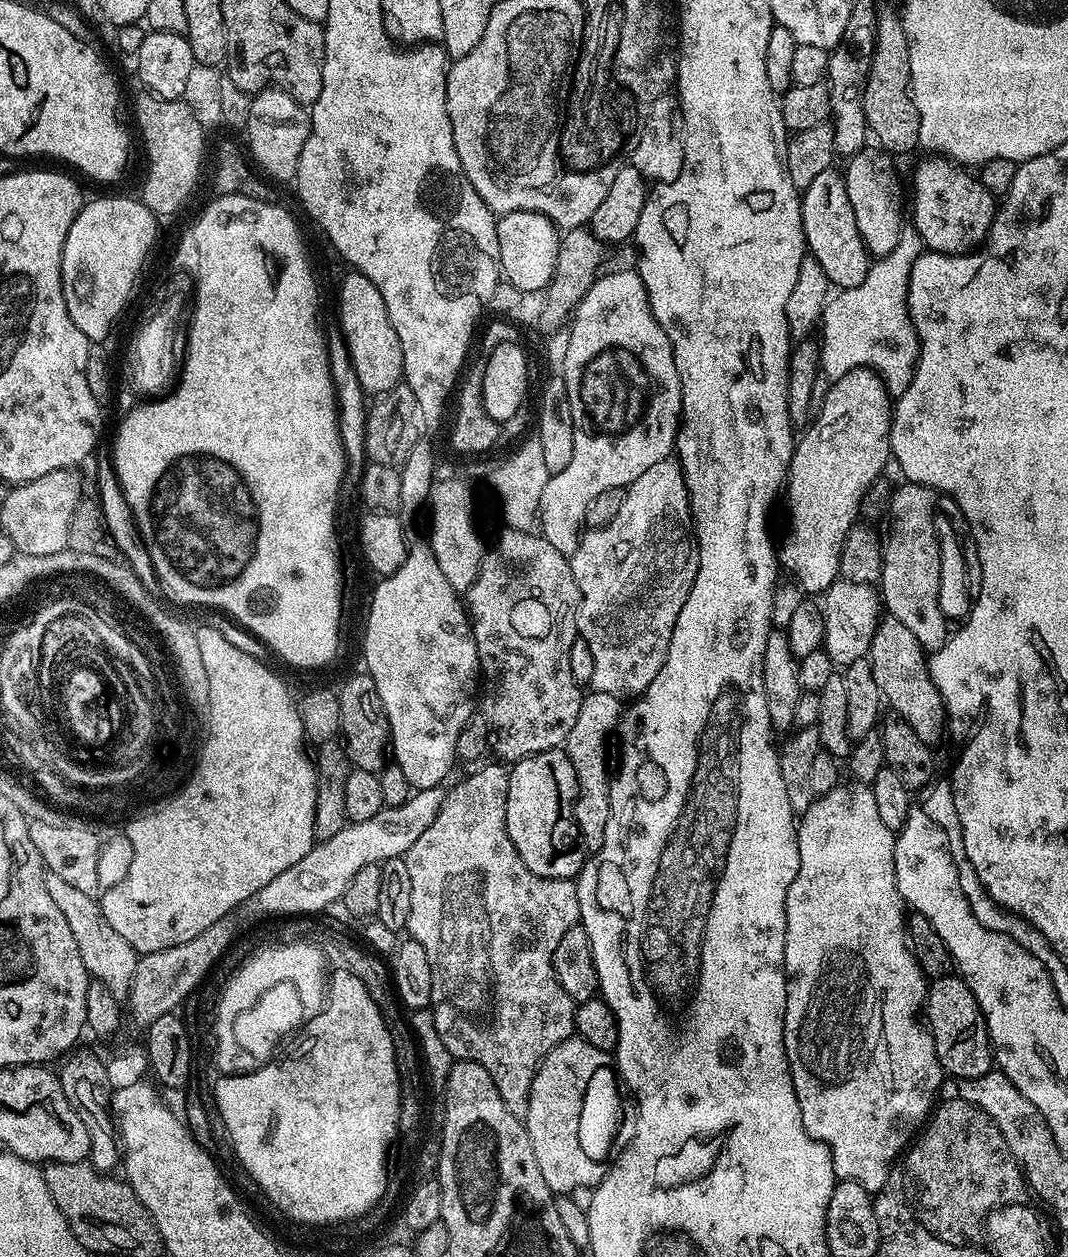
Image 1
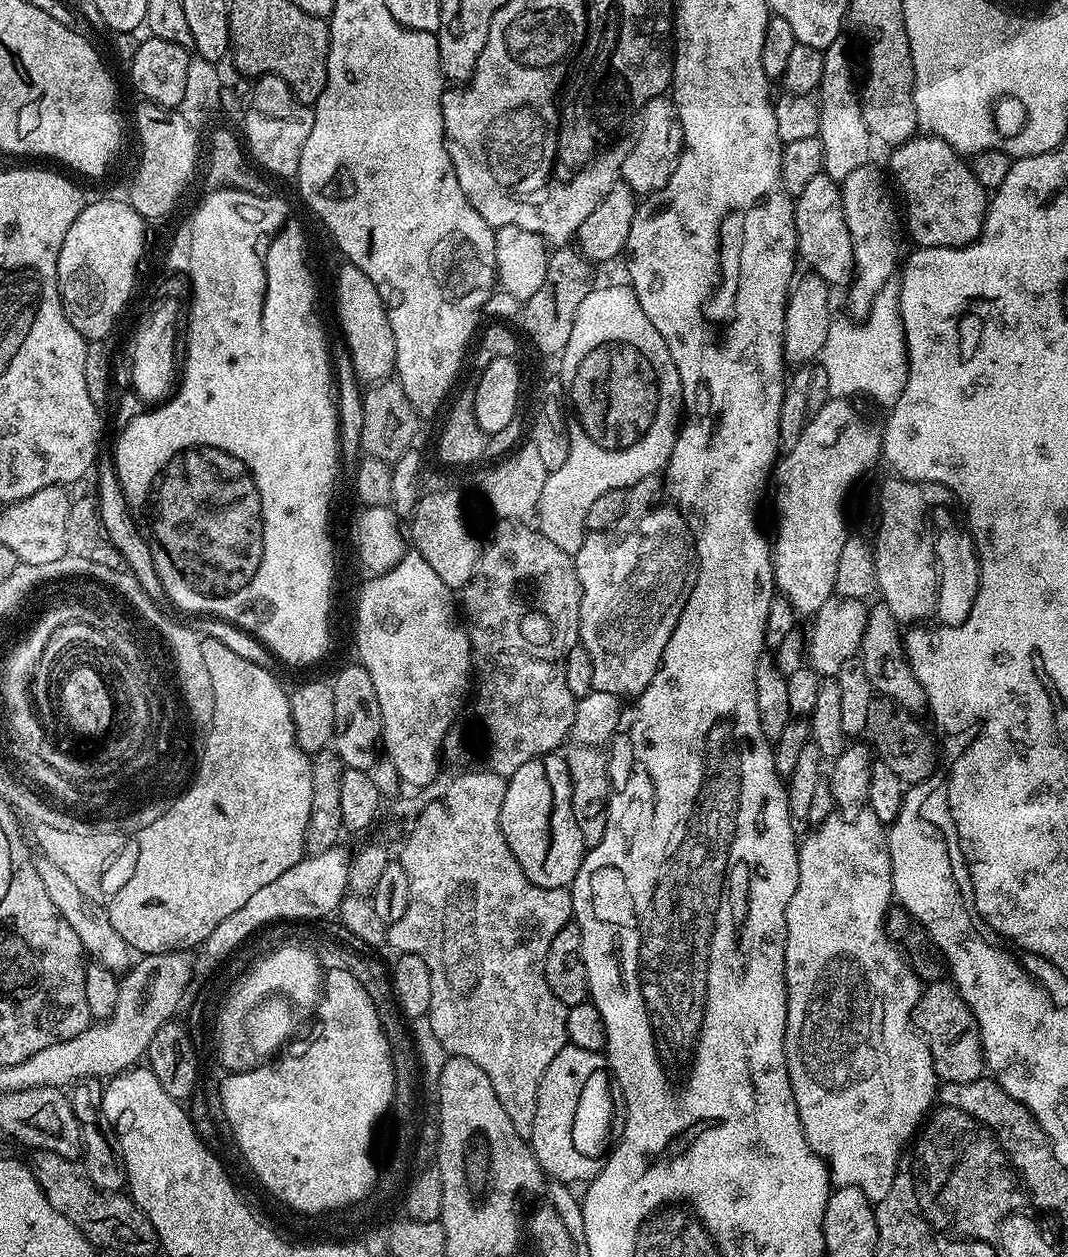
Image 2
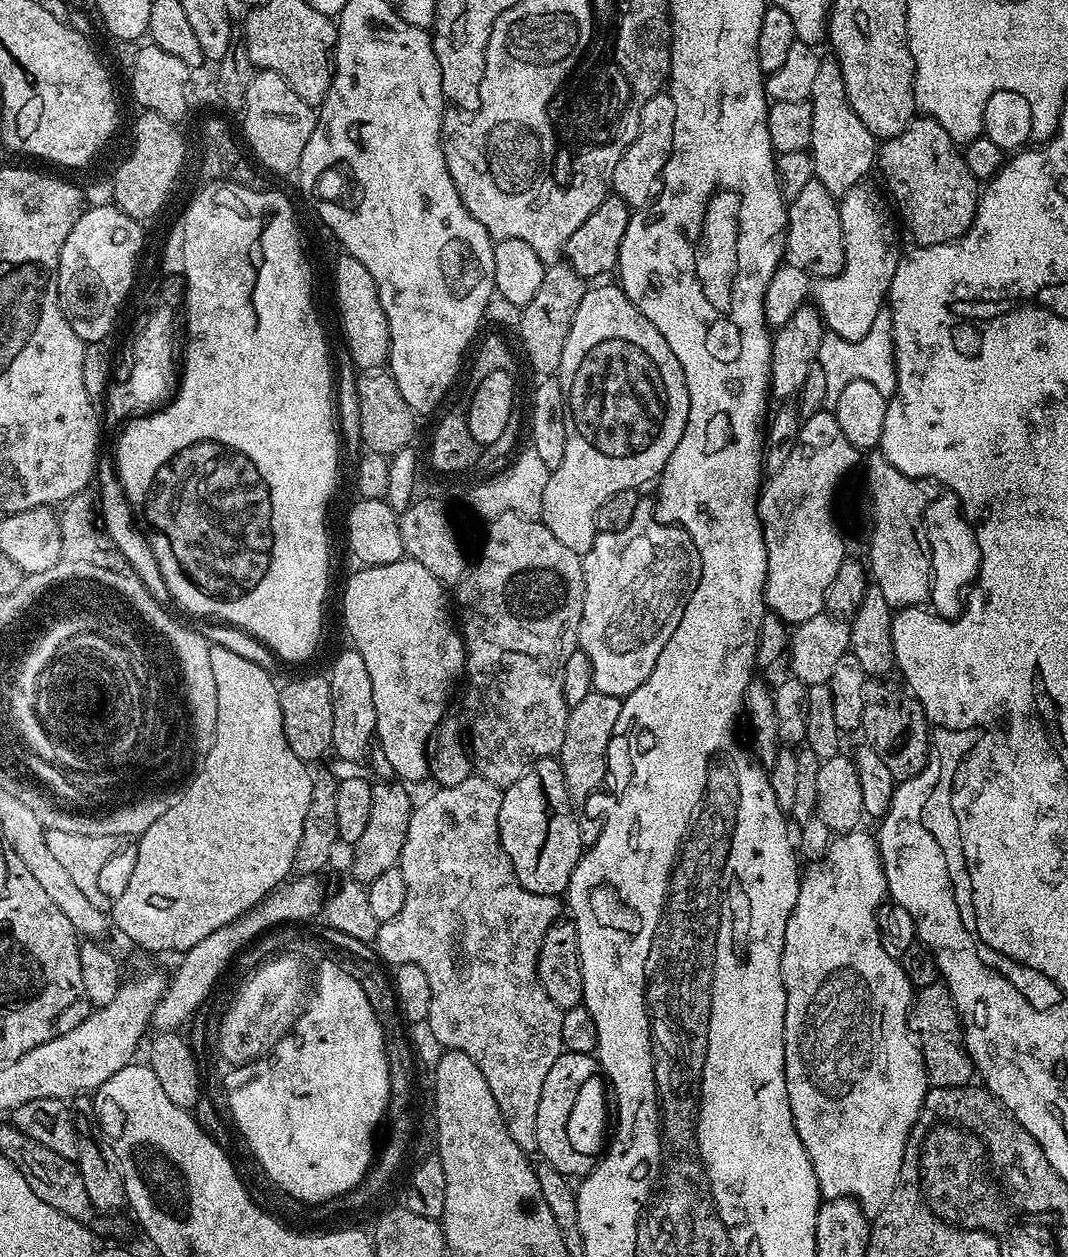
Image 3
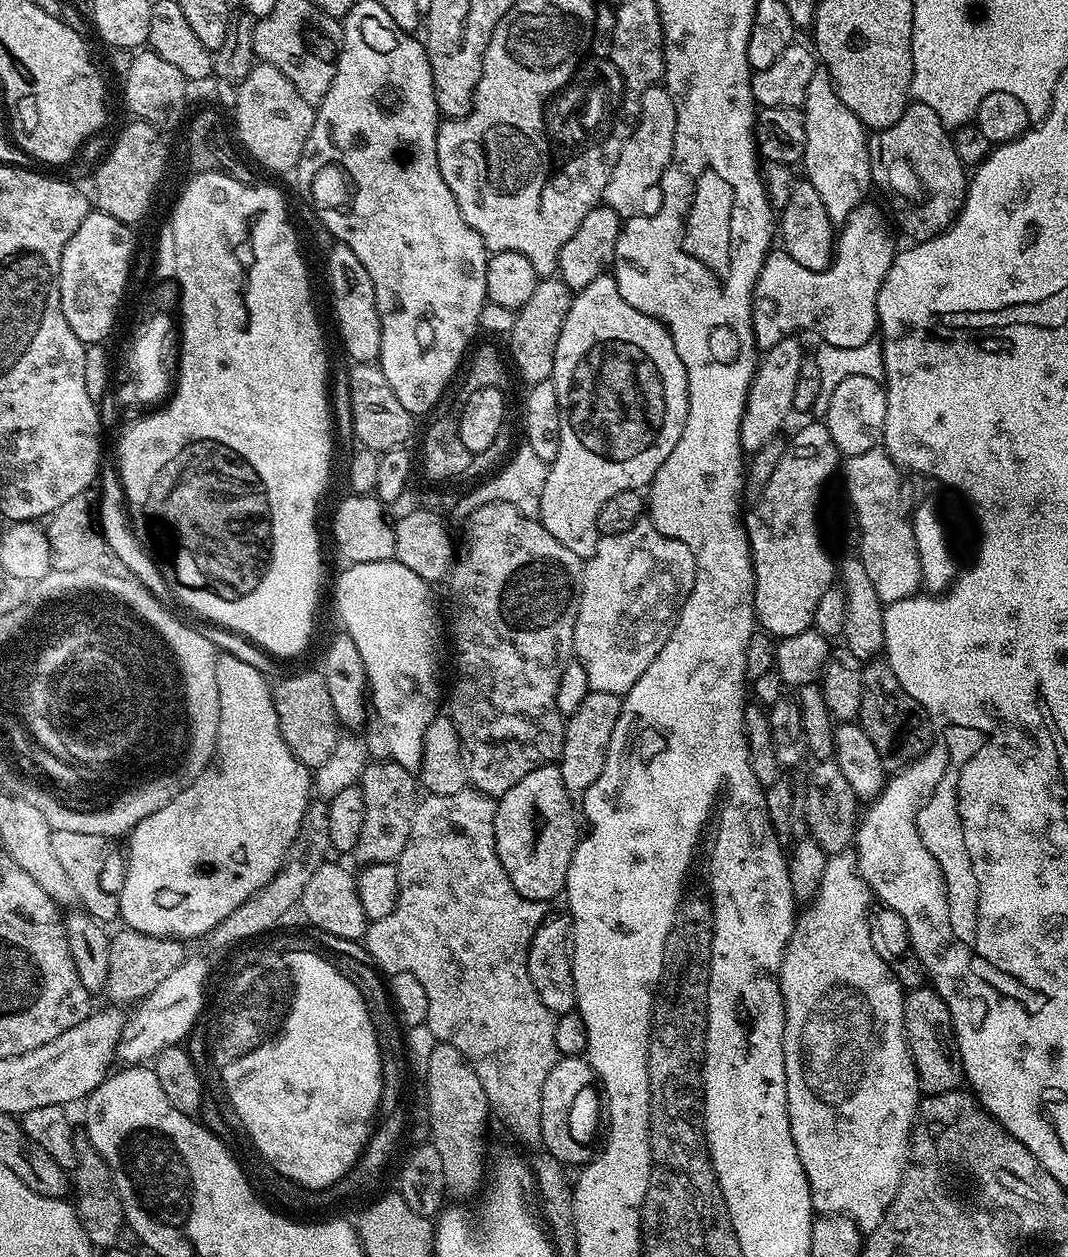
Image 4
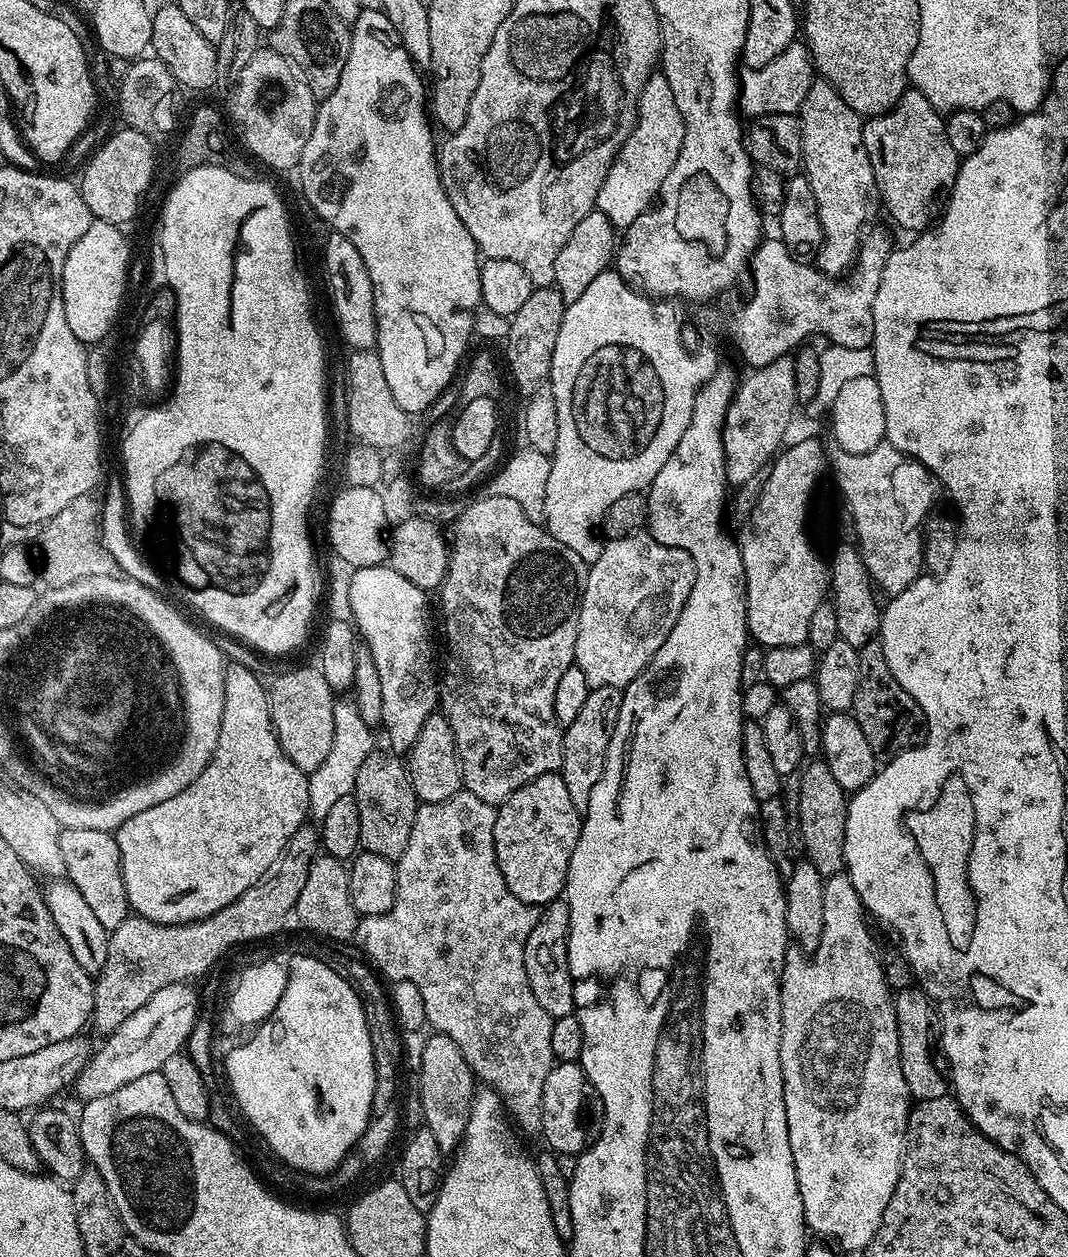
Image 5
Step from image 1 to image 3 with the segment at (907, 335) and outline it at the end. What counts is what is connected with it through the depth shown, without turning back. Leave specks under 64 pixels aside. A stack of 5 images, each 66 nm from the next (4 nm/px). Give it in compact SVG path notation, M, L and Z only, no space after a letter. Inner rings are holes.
M881 310L870 326L870 334L857 340L843 340L841 336L826 334L816 355L818 363L826 374L826 398L835 406L839 394L847 383L855 379L870 382L883 396L890 398L896 392L896 359L894 358L894 338L892 337L892 313Z

